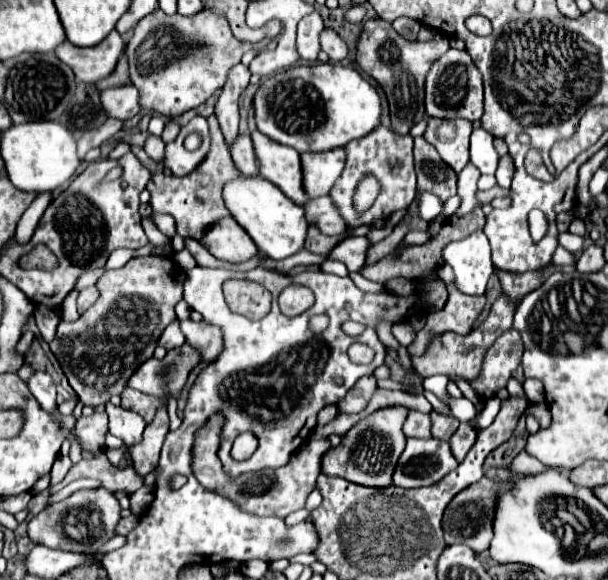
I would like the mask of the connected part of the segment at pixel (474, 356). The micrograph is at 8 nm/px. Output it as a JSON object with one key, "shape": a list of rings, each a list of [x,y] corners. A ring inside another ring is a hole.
{"shape":[[[502,294],[494,302],[488,320],[482,326],[474,328],[468,336],[460,336],[456,332],[442,332],[438,336],[434,336],[422,356],[410,356],[414,370],[424,378],[432,376],[432,374],[444,374],[444,376],[448,376],[450,382],[456,382],[458,378],[462,378],[466,382],[474,382],[474,378],[478,378],[478,374],[480,374],[486,350],[496,342],[496,338],[500,338],[502,332],[506,332],[512,326],[512,316],[514,316],[516,306],[518,306],[516,302],[506,302],[506,298]]]}

